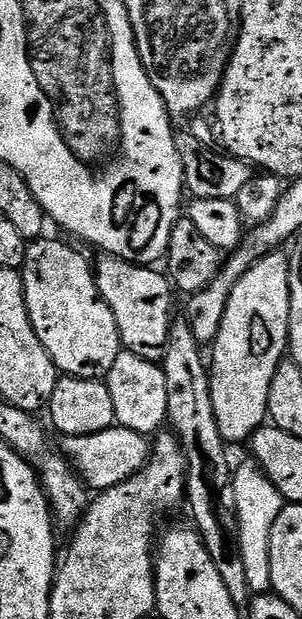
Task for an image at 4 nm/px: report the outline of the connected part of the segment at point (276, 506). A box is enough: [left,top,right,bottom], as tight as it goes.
[233,463,283,594]

